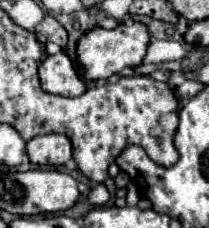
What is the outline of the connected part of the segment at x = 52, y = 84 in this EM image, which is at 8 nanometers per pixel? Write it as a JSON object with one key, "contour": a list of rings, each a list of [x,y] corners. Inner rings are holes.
{"contour":[[[64,51],[50,55],[42,61],[40,81],[42,81],[44,91],[62,95],[62,97],[78,97],[86,91],[84,83],[80,81],[78,73],[74,71],[70,57]]]}

